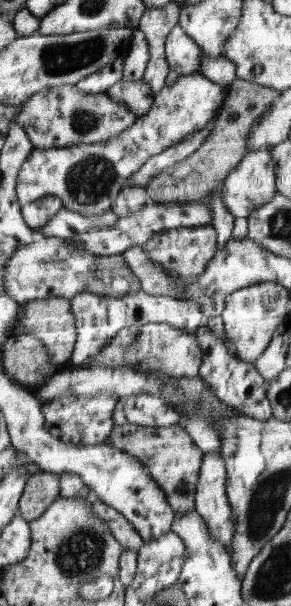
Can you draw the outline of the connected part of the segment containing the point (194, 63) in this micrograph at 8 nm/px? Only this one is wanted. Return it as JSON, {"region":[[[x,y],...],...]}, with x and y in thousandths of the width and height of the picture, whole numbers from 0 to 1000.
{"region":[[[612,38],[595,45],[567,71],[570,97],[581,114],[622,124],[653,124],[691,117],[691,76],[663,59],[649,59]]]}

